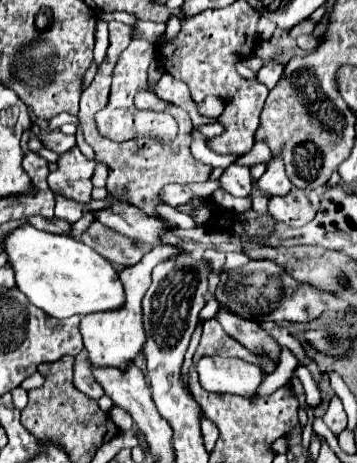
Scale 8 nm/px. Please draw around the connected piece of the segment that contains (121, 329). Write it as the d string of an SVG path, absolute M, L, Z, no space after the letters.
M177 245L153 247L151 253L147 253L147 257L143 257L143 261L139 261L139 265L129 265L119 271L119 279L123 281L123 289L125 289L123 309L115 309L115 311L107 311L107 313L91 313L87 317L81 317L83 345L85 345L85 349L89 353L89 361L93 365L123 369L143 349L145 331L143 331L143 323L141 323L141 299L151 285L151 271L155 269L155 265L159 265L171 257L177 257L177 253L185 253L185 251Z

